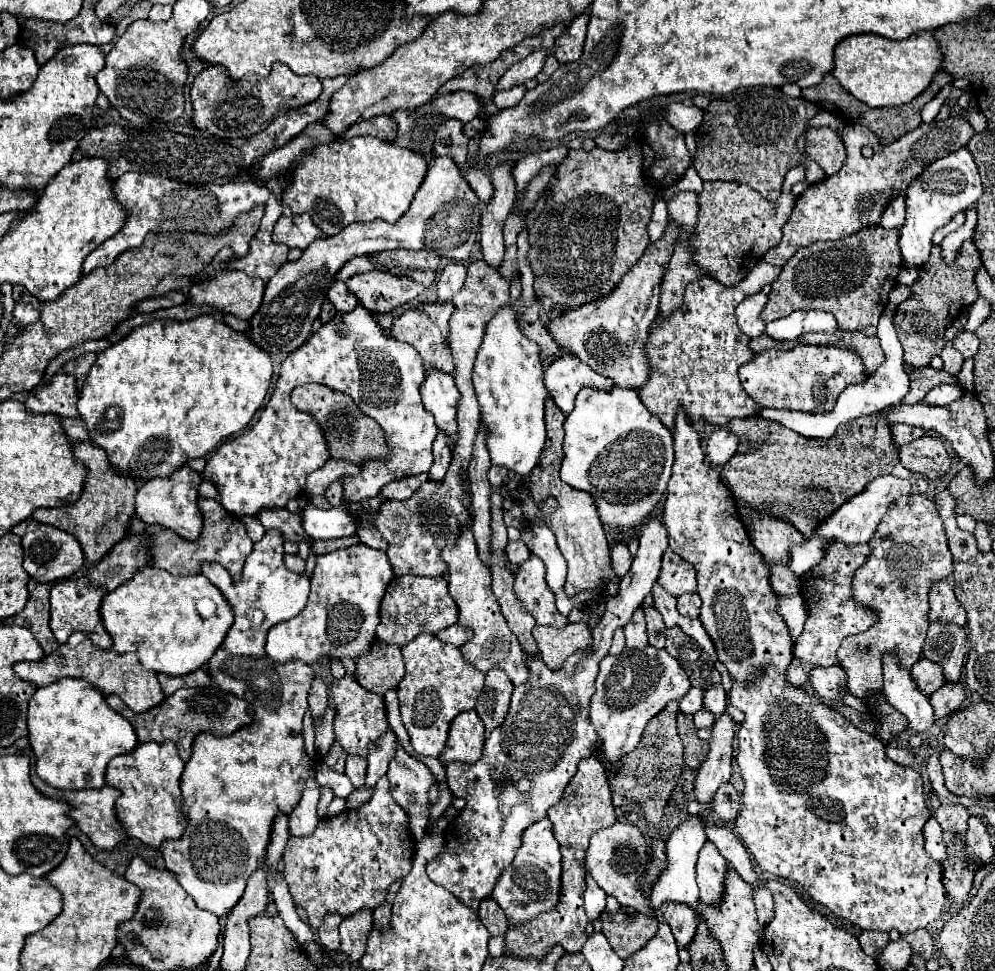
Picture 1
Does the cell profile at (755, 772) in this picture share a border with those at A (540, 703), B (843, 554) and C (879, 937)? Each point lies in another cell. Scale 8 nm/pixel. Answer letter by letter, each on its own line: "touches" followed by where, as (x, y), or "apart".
A: touches (666, 529)
B: touches (792, 650)
C: touches (879, 930)

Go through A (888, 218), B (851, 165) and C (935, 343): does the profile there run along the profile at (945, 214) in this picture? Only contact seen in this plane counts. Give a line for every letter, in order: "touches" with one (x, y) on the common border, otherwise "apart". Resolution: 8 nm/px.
A: touches (905, 211)
B: touches (929, 164)
C: touches (940, 253)

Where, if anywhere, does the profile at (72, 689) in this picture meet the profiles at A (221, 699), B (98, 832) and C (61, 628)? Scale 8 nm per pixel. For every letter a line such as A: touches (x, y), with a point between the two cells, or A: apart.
A: touches (124, 718)
B: touches (55, 786)
C: apart

